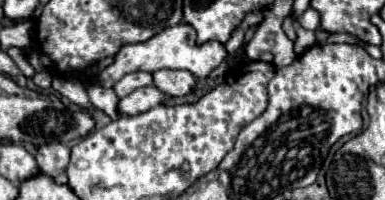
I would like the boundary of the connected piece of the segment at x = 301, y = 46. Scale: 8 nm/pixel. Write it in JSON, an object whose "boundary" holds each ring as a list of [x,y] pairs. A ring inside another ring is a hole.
{"boundary":[[[295,24],[295,32],[297,32],[297,40],[295,40],[295,52],[297,54],[305,52],[309,46],[315,44],[315,32],[303,30],[301,24]]]}

